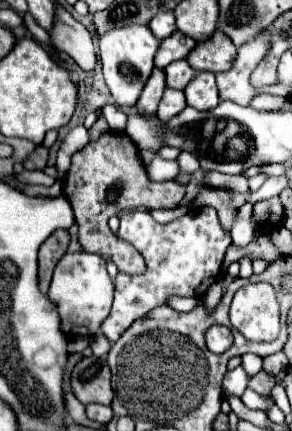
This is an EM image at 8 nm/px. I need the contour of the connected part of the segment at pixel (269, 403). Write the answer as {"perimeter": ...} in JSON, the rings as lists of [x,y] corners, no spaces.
{"perimeter":[[[249,388],[245,390],[240,398],[248,408],[253,410],[268,412],[268,410],[274,405],[274,400],[271,396],[269,398],[261,398],[258,394],[256,394],[256,392]]]}

